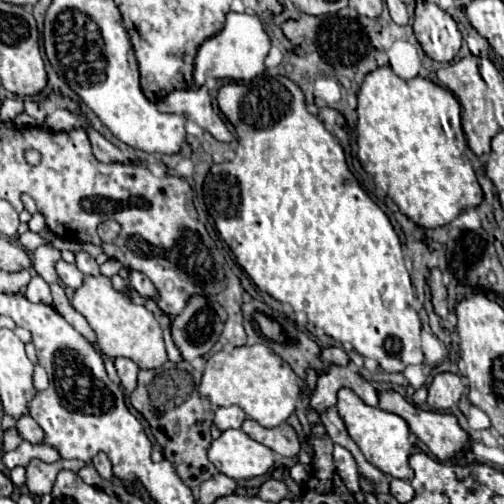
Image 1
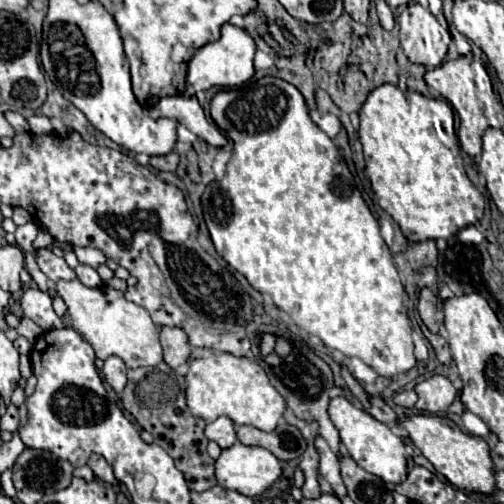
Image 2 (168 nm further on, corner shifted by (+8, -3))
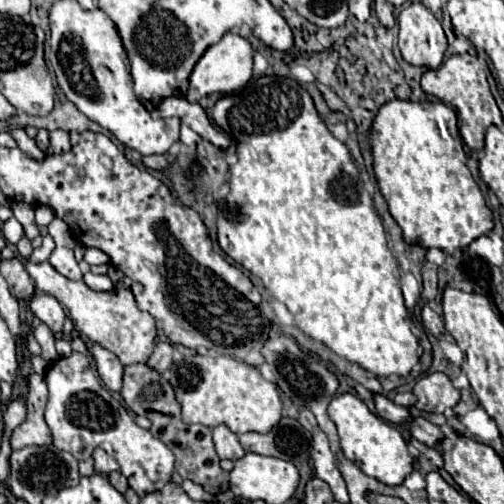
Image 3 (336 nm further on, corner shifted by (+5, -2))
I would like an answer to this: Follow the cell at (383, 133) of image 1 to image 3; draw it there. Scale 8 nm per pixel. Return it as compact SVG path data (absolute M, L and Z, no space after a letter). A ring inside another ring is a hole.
M387 101L373 119L371 145L379 191L403 231L405 243L453 253L493 229L493 213L465 165L454 109L429 101Z

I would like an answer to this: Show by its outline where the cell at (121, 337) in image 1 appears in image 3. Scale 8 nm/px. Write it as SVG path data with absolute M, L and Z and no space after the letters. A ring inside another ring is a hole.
M27 261L25 267L39 291L53 295L61 305L65 305L77 333L85 341L99 343L101 347L113 351L123 365L145 363L151 357L155 349L155 337L157 337L155 321L149 313L137 307L135 297L129 289L115 287L113 291L107 291L107 293L93 291L85 285L85 281L71 281L61 273L57 273L49 261L43 261L43 263Z

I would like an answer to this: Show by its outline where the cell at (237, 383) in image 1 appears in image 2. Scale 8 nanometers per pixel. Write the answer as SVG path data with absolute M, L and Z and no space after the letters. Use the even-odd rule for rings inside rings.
M222 352L190 362L186 374L186 402L194 416L208 422L226 414L234 424L250 424L264 432L274 430L286 410L286 398L270 384L264 368L256 360Z

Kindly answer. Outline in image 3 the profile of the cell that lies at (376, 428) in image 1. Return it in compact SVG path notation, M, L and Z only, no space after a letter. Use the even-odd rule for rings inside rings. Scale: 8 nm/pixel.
M343 393L333 397L329 403L329 417L337 427L341 449L347 459L351 459L367 477L373 477L385 485L401 485L403 479L413 471L413 457L407 451L407 443L397 427L383 421L353 393Z

